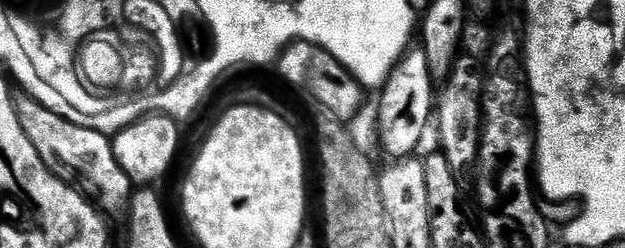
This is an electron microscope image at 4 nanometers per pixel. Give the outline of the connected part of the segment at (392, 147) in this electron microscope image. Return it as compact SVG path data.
M410 48L402 55L394 66L394 70L387 79L385 86L380 90L382 99L378 102L378 134L382 137L383 146L392 156L408 156L415 150L416 146L422 142L422 137L426 134L426 125L431 125L432 115L436 110L436 86L433 86L432 75L428 68L426 54L420 48Z

